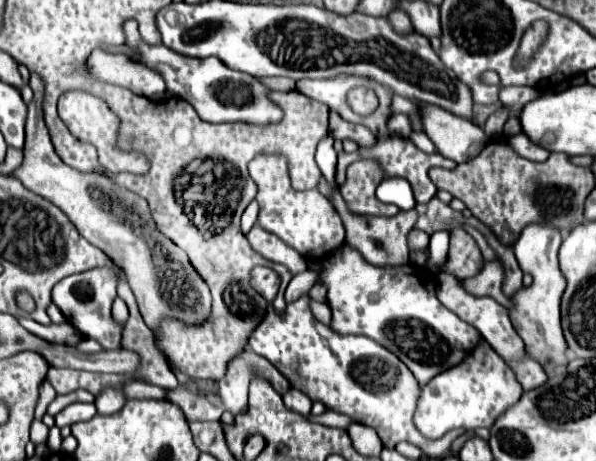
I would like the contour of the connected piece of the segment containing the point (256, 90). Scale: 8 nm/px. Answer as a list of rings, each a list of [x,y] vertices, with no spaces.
[[[135,19],[125,21],[123,31],[125,31],[125,45],[129,49],[133,49],[131,61],[141,63],[141,65],[153,69],[155,73],[159,73],[167,83],[167,93],[189,101],[203,121],[209,121],[209,123],[247,121],[247,123],[267,125],[267,123],[275,123],[283,117],[281,109],[267,97],[267,87],[263,87],[255,77],[227,69],[227,65],[223,65],[215,57],[191,59],[191,57],[179,55],[179,53],[167,49],[165,45],[149,45],[141,39]]]

